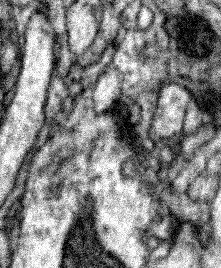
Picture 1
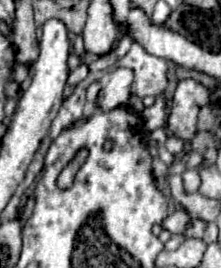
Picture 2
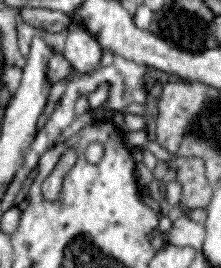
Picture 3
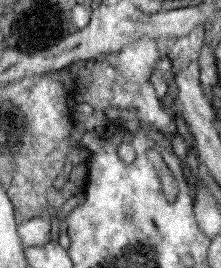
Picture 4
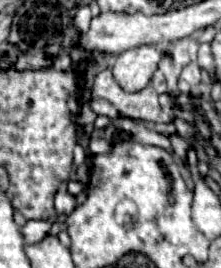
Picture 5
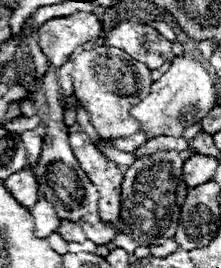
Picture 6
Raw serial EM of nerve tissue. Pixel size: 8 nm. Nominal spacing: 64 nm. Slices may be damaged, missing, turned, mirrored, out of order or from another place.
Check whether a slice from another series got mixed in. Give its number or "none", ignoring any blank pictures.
6

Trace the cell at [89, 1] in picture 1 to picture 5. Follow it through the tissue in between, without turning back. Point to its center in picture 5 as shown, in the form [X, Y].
[134, 67]

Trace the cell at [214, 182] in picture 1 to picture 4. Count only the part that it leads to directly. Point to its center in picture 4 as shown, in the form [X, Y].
[40, 109]

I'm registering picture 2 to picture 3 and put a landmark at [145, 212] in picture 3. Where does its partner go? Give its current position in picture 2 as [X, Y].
[156, 206]

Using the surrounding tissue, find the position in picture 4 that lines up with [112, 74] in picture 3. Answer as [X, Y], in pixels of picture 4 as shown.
[108, 74]

